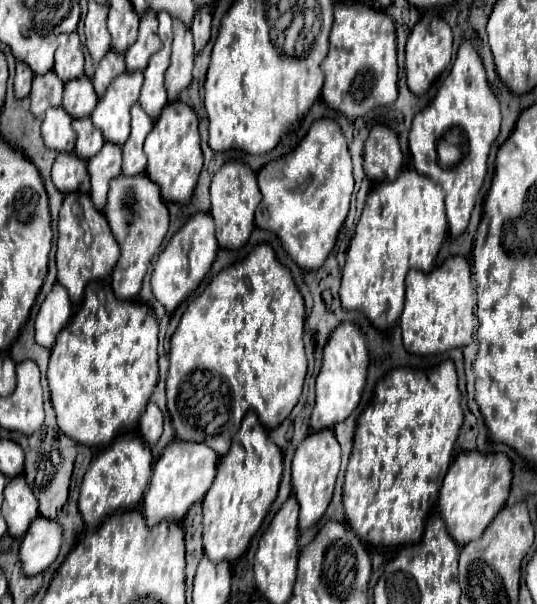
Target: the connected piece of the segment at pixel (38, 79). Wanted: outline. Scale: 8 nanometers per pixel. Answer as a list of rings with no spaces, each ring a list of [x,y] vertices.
[[[55,72],[35,76],[31,90],[31,114],[41,118],[49,106],[61,106],[63,86],[65,84],[55,76]]]

